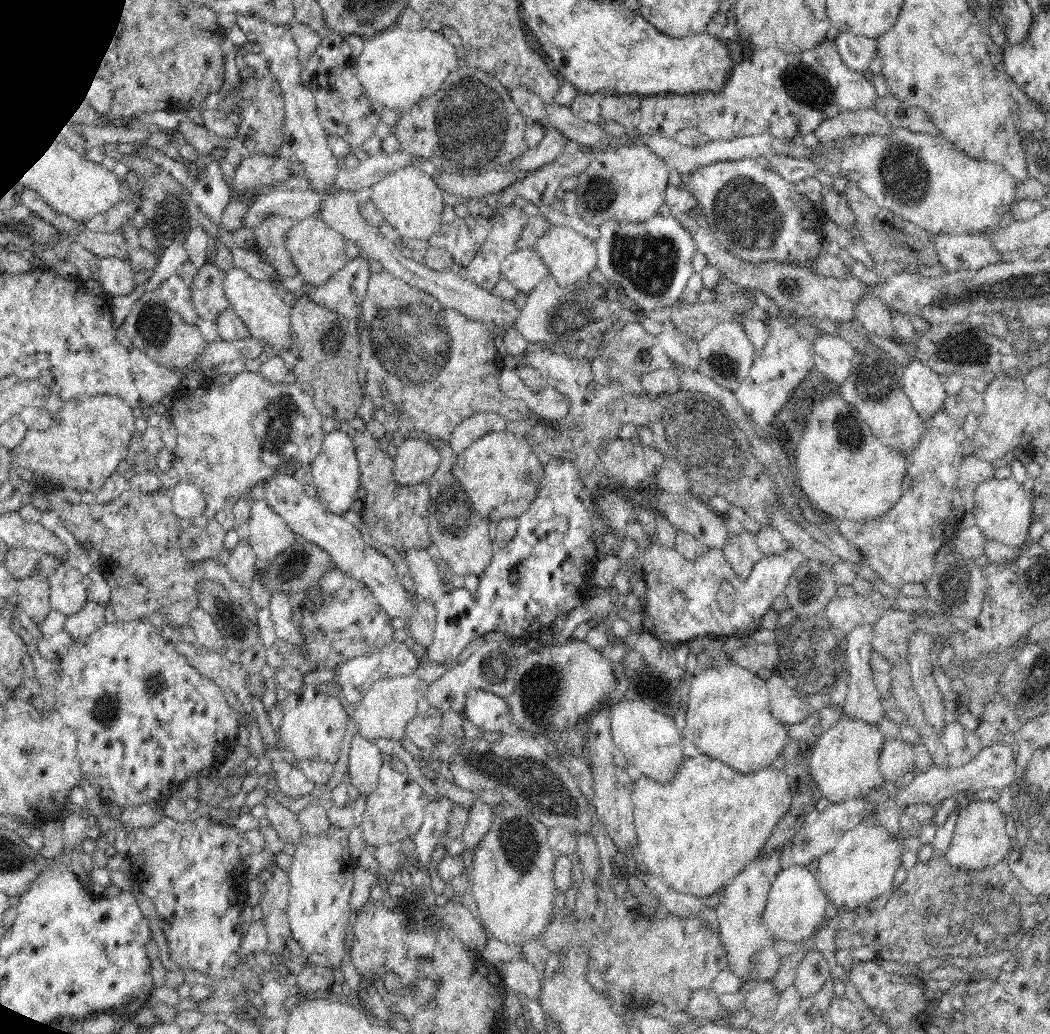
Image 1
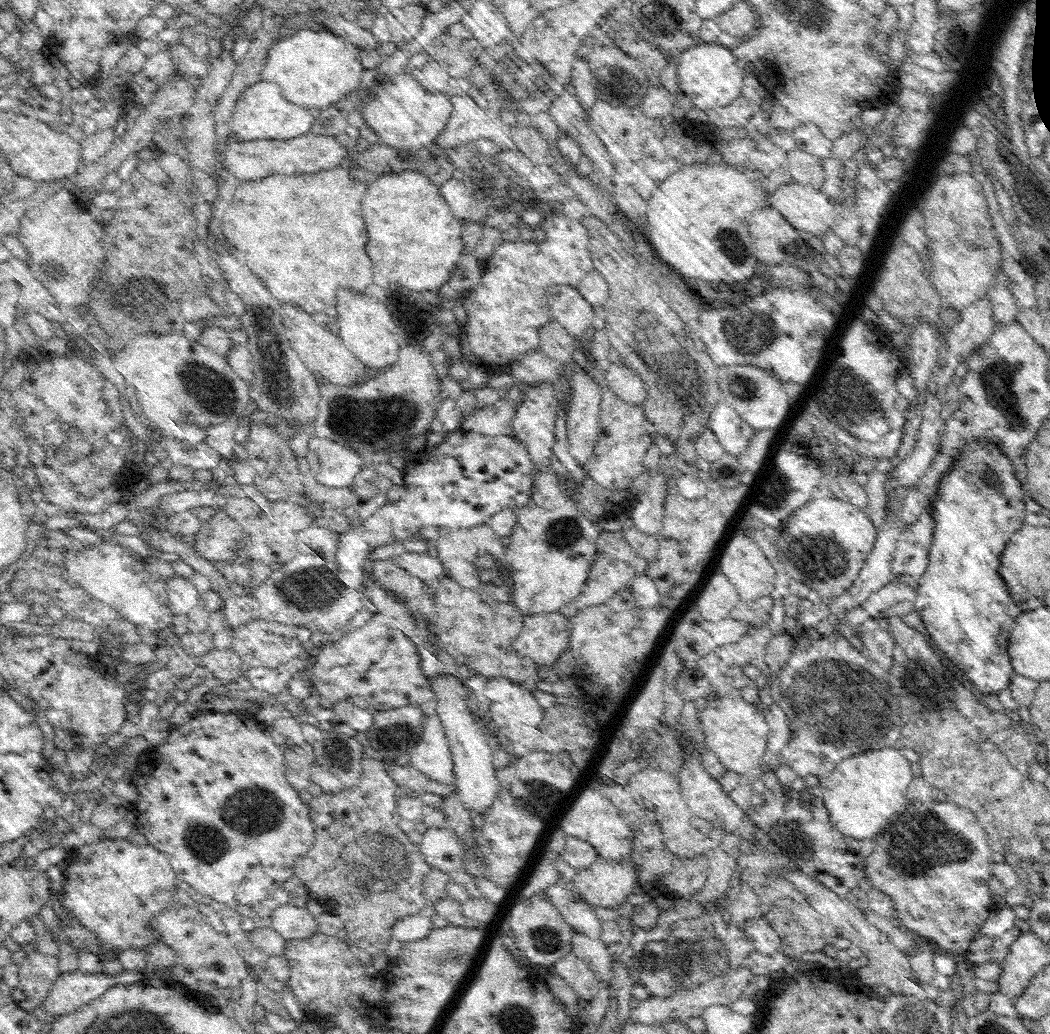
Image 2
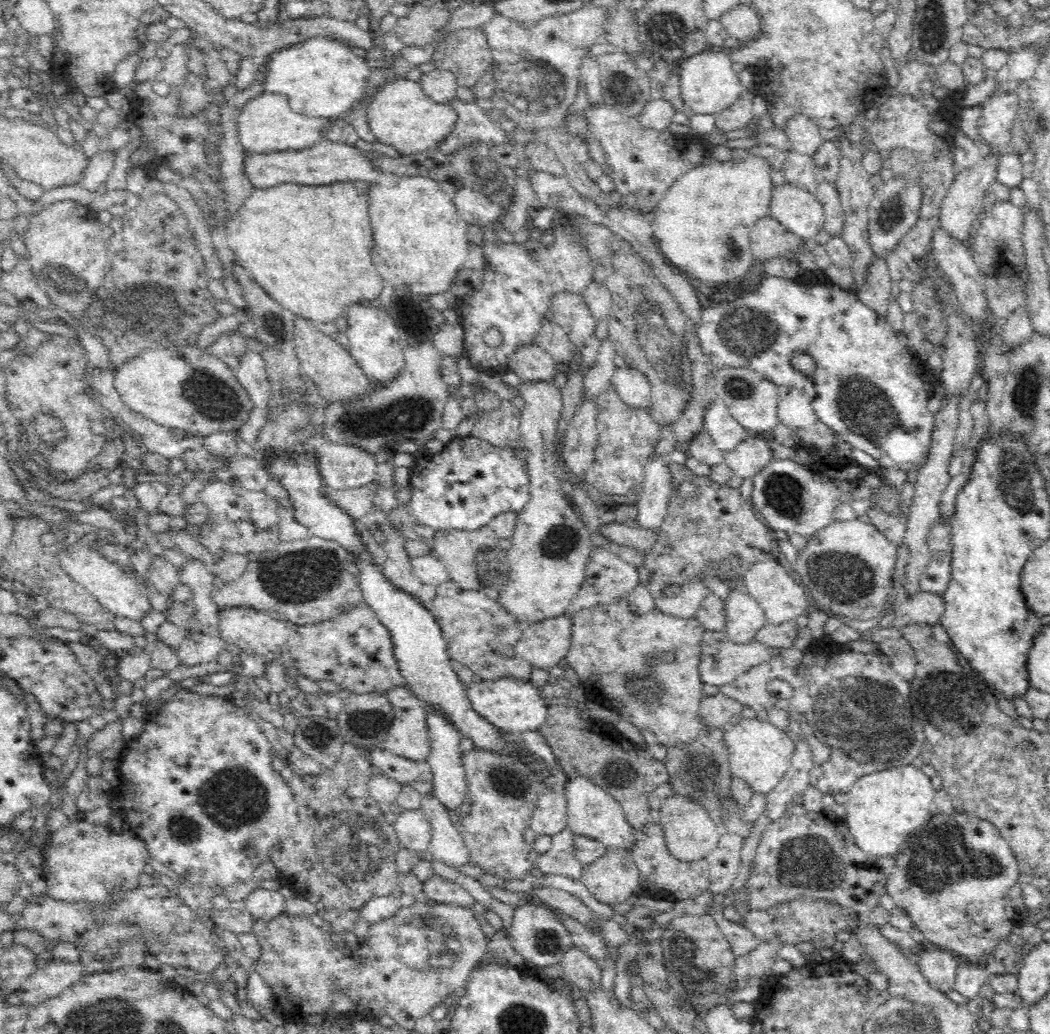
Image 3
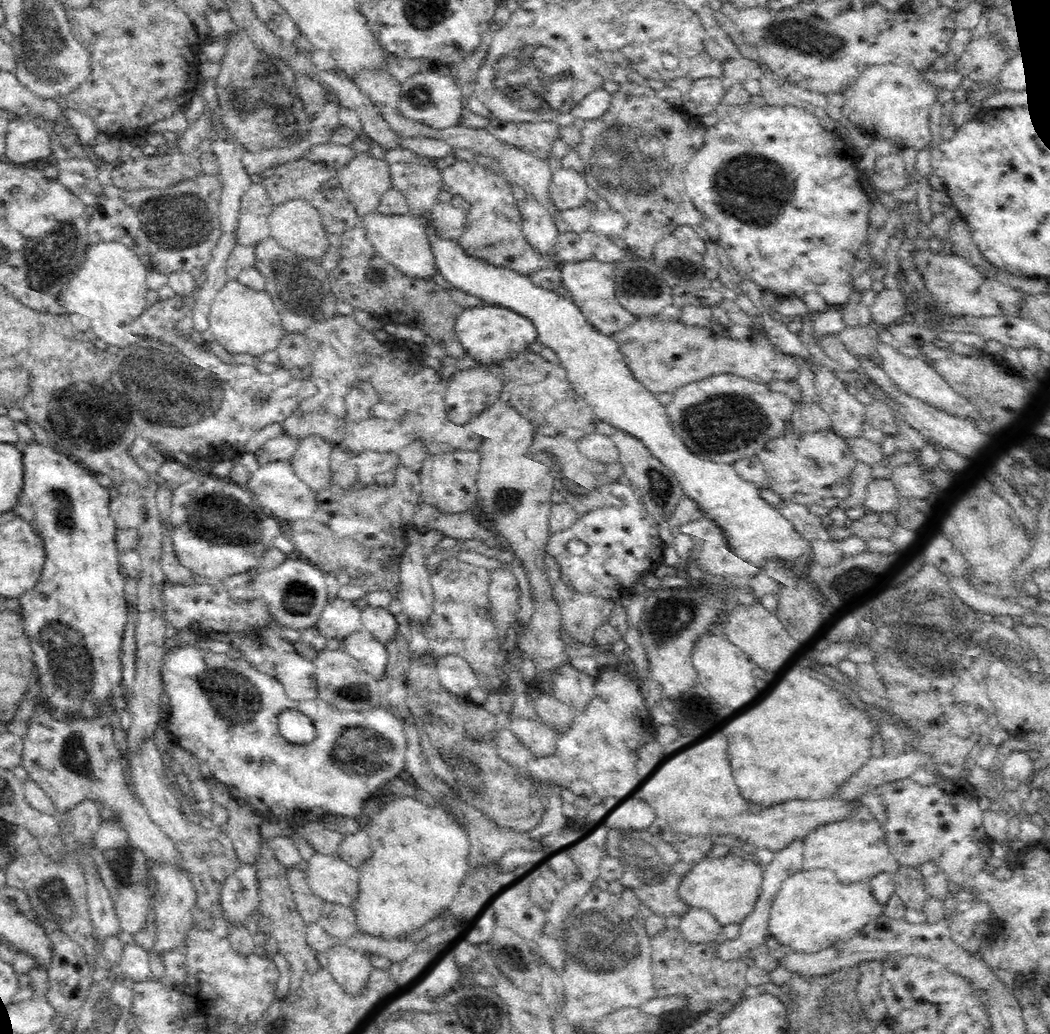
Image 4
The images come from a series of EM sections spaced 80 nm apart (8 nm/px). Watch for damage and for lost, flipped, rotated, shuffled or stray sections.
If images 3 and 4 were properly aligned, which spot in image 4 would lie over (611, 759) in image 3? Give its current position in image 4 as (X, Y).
(387, 292)

